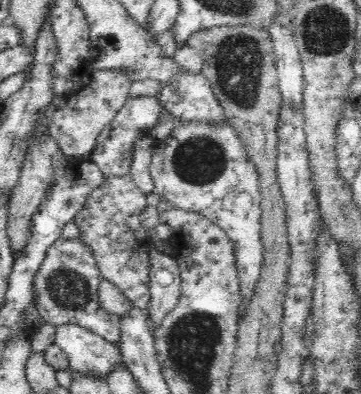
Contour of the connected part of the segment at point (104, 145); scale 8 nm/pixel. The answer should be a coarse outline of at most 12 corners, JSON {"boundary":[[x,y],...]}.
{"boundary":[[128,96],[89,158],[104,176],[130,174],[135,141],[149,137],[158,96]]}

